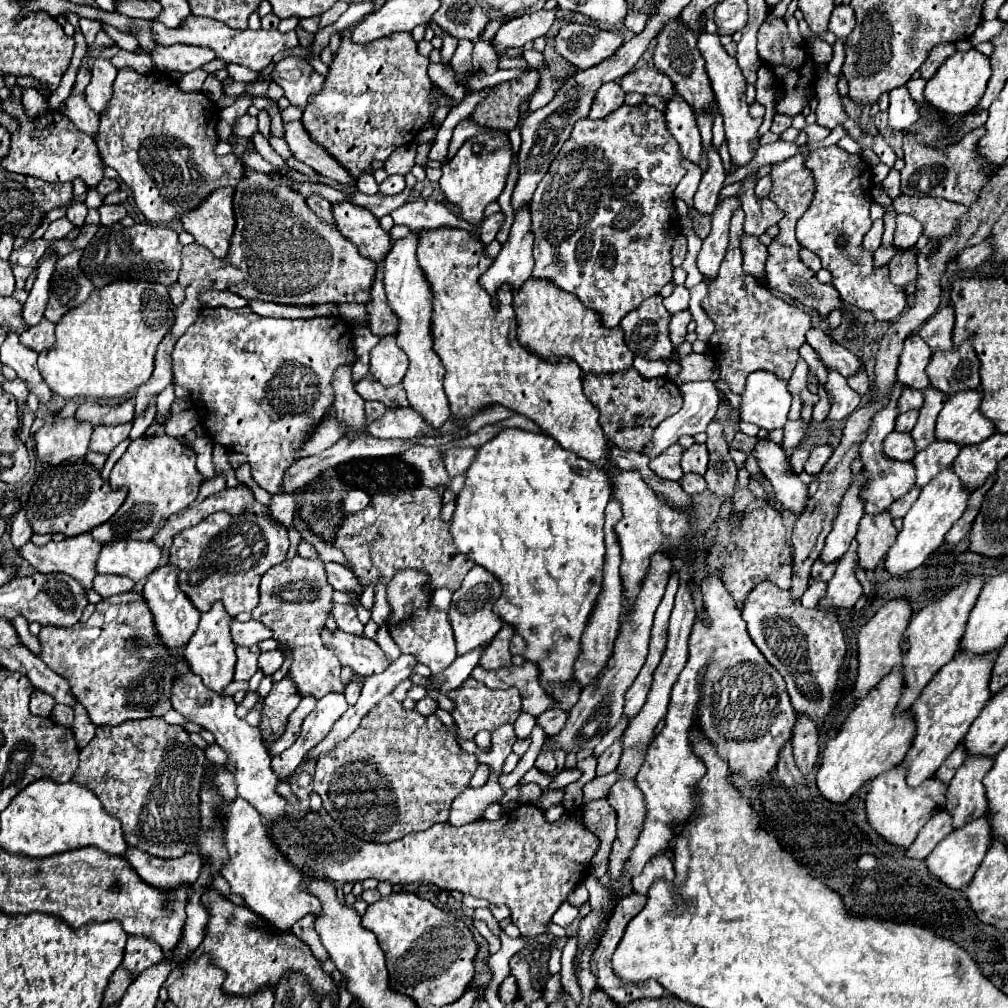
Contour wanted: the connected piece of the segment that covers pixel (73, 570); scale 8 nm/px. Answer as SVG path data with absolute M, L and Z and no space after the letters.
M80 534L64 538L62 542L48 542L46 546L28 542L20 548L20 556L24 556L38 572L64 572L76 578L84 590L90 590L100 550L102 546L90 534Z

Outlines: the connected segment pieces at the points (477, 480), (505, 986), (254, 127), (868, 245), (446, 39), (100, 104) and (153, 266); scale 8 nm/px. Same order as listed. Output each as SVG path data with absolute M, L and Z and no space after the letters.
M502 428L492 440L478 448L466 482L456 496L456 510L450 520L450 534L462 554L474 564L492 572L502 584L502 596L494 612L516 628L526 640L524 660L538 662L540 682L558 700L558 708L570 710L580 696L580 684L564 686L574 678L574 662L580 654L580 636L602 590L604 566L604 508L612 496L612 482L592 462L576 458L548 434L534 434L522 428Z
M506 978L502 984L500 984L500 998L504 1002L510 1002L514 996L516 996L518 988L516 988L516 980L514 978Z
M250 114L240 116L234 130L236 130L238 138L252 138L258 132L258 118L250 116Z
M876 220L874 224L872 224L872 228L868 230L868 234L864 236L864 240L862 240L862 244L864 244L864 248L866 250L878 250L878 246L880 246L880 238L882 238L882 230L884 230L884 226L882 226L882 220Z
M432 19L428 22L428 26L432 28L435 34L443 39L443 45L440 49L440 55L443 64L449 64L456 48L458 47L458 39L443 31Z
M98 58L92 66L92 80L86 86L86 102L100 116L104 114L104 106L108 106L112 98L112 82L116 78L116 68L110 60Z
M122 224L100 226L96 236L84 248L80 268L88 274L88 280L92 280L96 290L116 280L148 280L170 286L178 280L178 270L182 264L180 250L182 244L178 242L178 234L170 228L150 224L134 224L132 228Z

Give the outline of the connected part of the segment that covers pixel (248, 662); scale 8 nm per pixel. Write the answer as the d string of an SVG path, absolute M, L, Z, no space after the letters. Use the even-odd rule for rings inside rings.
M238 646L236 656L238 656L238 662L236 662L234 680L250 680L254 672L258 670L256 662L260 656L260 648L258 646Z

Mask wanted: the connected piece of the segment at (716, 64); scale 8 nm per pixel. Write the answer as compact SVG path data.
M700 34L698 36L698 50L702 52L706 60L706 72L712 82L712 90L716 96L716 106L720 114L724 116L724 128L726 128L726 138L728 138L728 148L732 162L738 166L744 166L752 160L756 148L758 148L758 128L762 120L754 120L748 114L748 102L746 102L746 78L742 74L742 68L738 66L736 58L728 56L724 46L720 44L718 34Z

